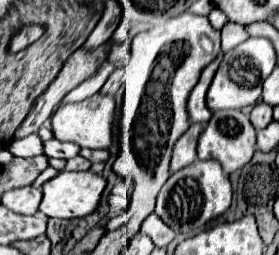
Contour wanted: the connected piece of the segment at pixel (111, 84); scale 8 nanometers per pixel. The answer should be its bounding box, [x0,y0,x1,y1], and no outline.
[97,68,124,114]

